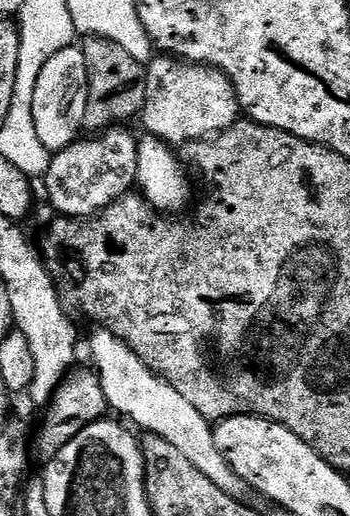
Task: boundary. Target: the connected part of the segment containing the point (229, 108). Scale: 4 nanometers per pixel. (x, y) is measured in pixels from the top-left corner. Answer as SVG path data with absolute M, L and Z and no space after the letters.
M159 54L146 65L142 78L145 102L141 121L150 135L168 146L208 139L240 119L241 109L235 88L220 69Z

